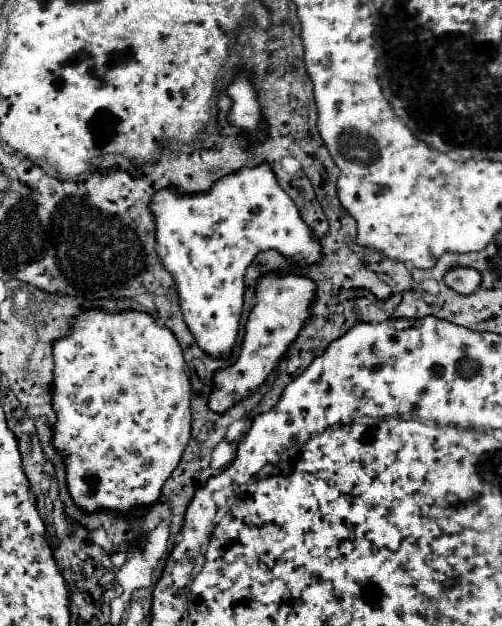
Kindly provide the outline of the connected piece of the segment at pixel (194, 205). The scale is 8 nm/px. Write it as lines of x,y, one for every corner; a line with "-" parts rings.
267,163
219,179
211,191
181,195
173,187
153,197
157,255
177,283
183,319
197,345
213,359
229,359
243,313
243,275
259,251
275,249
289,265
307,267
323,259
323,247
279,187

